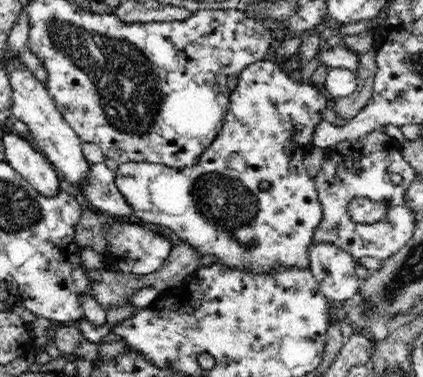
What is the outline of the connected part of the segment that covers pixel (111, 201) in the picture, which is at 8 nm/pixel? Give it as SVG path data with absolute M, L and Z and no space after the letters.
M104 162L91 164L89 183L86 200L95 211L112 217L133 214L128 200L118 191L115 173Z

